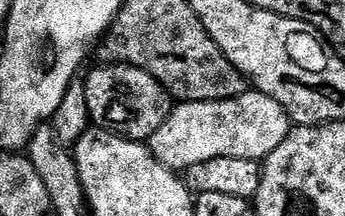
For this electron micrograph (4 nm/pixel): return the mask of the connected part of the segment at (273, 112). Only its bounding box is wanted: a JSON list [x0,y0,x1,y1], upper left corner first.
[150,91,293,171]

